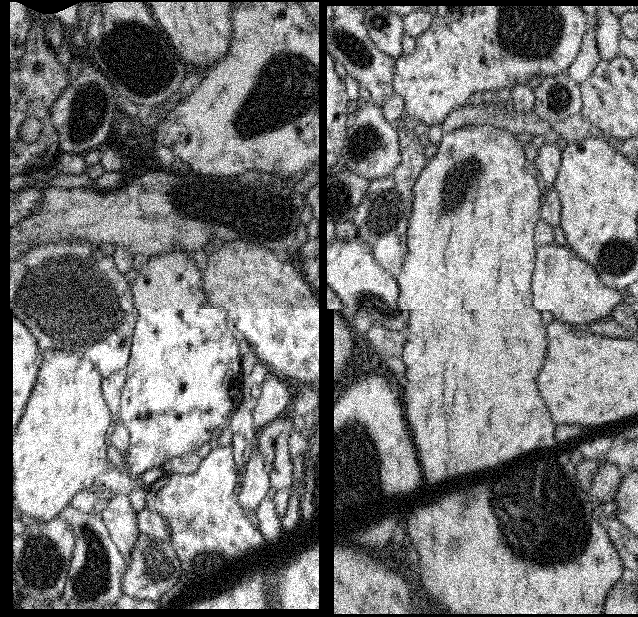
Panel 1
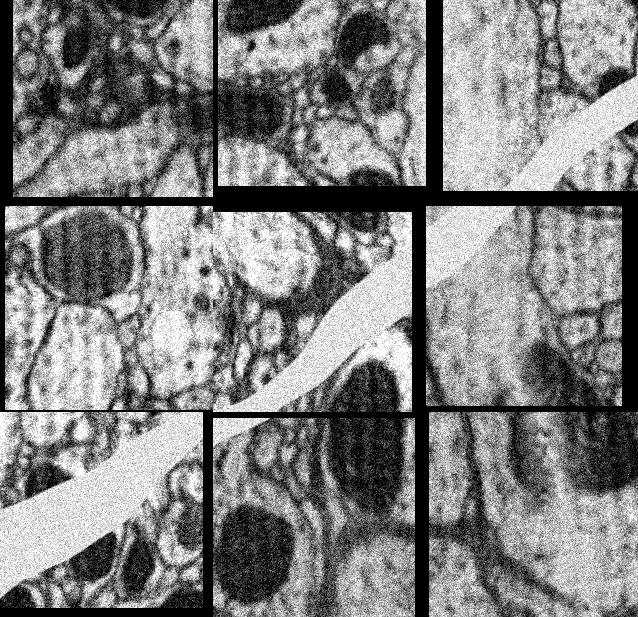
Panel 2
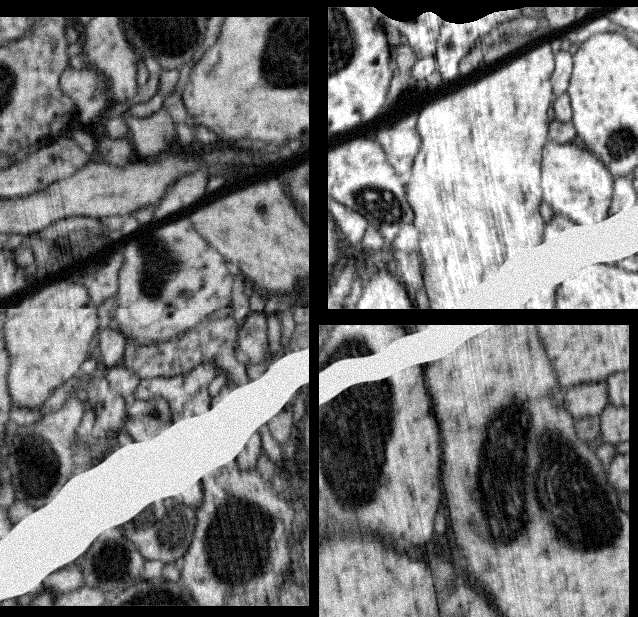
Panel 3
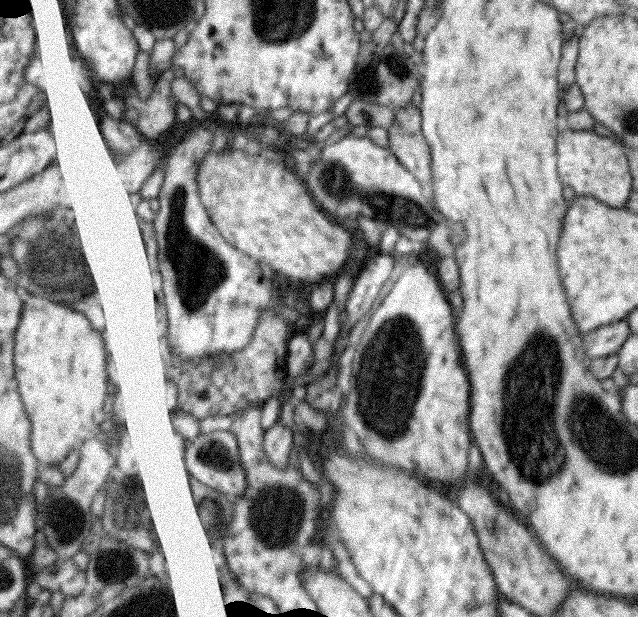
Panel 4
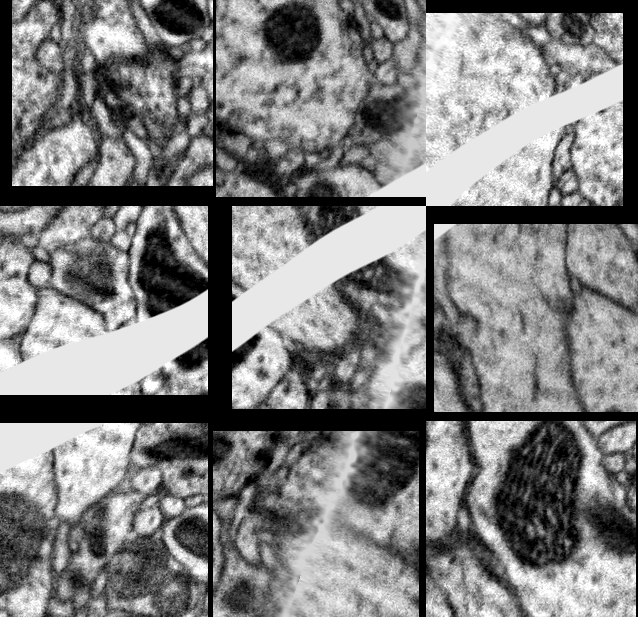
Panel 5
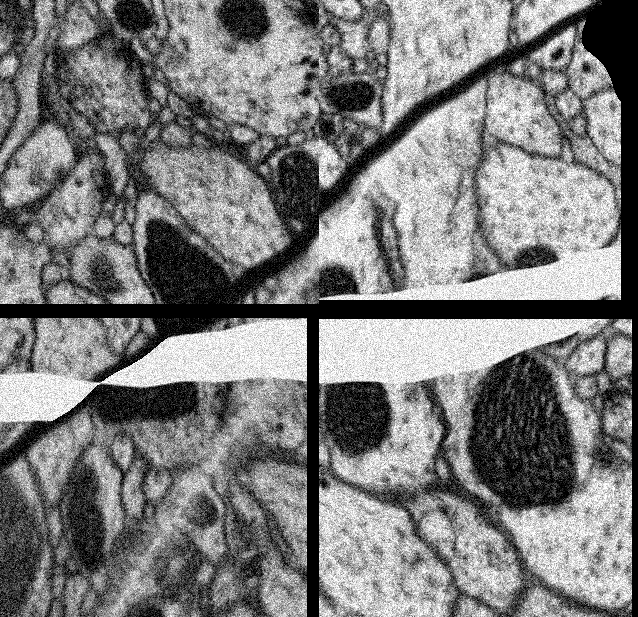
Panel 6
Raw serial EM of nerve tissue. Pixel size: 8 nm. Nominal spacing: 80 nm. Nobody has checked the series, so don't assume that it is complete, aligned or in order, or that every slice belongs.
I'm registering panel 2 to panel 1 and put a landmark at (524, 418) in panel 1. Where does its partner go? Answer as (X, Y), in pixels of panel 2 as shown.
(522, 313)

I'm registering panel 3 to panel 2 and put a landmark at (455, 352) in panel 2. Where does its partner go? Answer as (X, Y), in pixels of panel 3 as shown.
(449, 378)

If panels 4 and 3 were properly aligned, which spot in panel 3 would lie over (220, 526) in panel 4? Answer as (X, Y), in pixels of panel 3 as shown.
(186, 549)

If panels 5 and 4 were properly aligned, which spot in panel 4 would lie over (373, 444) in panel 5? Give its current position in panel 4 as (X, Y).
(385, 360)

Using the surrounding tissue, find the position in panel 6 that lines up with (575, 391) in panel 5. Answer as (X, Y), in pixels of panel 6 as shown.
(491, 236)

